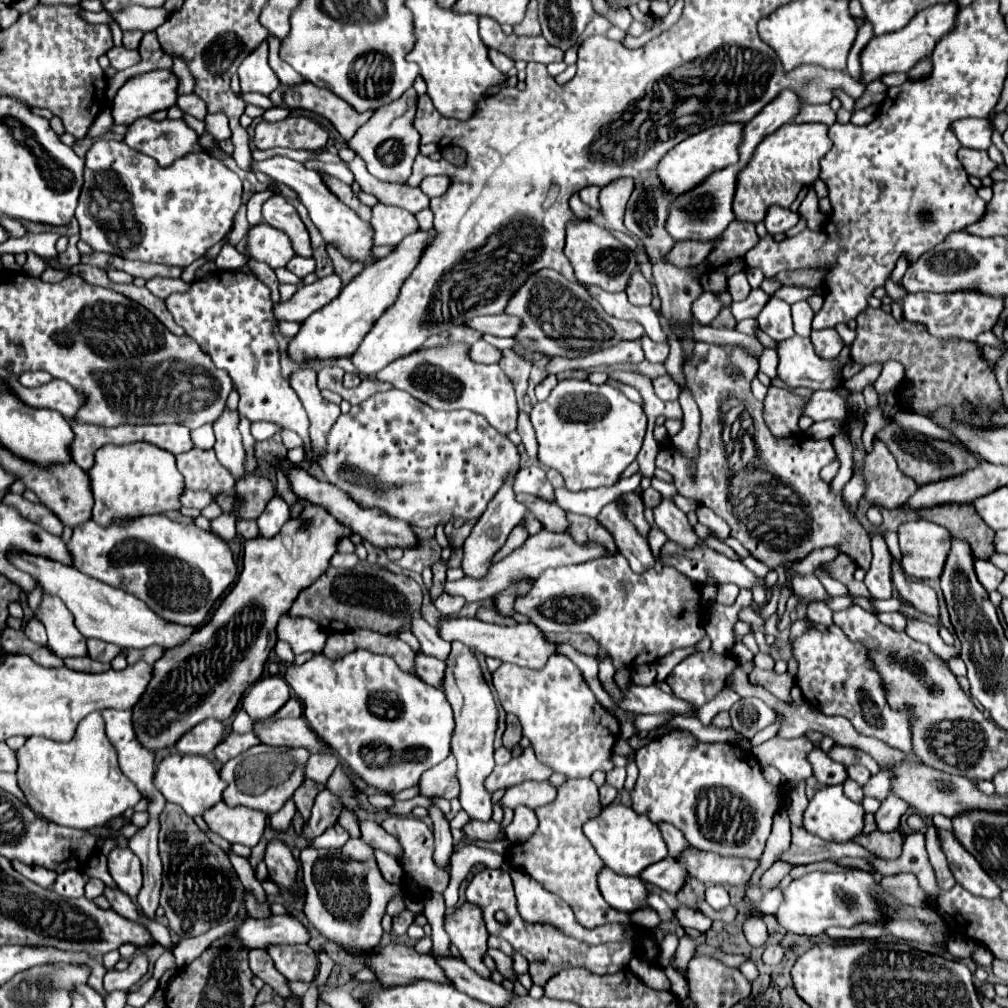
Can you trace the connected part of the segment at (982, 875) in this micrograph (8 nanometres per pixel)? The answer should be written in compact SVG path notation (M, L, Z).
M937 828L937 834L955 880L975 896L999 898L1001 888L991 880L991 876L987 876L987 872L983 872L983 868L979 868L979 862L963 848L963 844L955 840L955 832Z

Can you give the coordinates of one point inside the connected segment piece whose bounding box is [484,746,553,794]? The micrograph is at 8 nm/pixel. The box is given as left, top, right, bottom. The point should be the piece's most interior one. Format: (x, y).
(528, 767)

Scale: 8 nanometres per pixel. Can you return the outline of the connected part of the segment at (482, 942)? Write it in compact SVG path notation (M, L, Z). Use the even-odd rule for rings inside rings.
M463 902L453 912L445 914L445 930L467 962L471 970L475 970L483 978L491 978L491 970L483 964L483 956L487 950L487 928L483 922L483 912L475 908L475 904Z

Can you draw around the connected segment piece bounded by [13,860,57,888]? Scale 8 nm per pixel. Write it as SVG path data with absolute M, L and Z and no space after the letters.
M13 860L13 868L17 872L21 872L25 878L29 878L31 882L35 882L35 884L39 884L43 888L51 888L51 884L55 882L55 876L57 876L55 872L51 872L51 870L43 868L43 866L27 866L27 864L19 862L19 860Z

